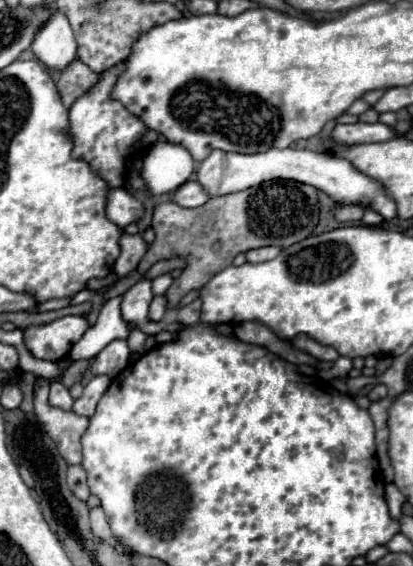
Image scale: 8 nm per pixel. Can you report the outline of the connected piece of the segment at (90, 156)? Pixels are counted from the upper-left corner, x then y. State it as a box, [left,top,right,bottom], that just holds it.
[69,63,145,187]

